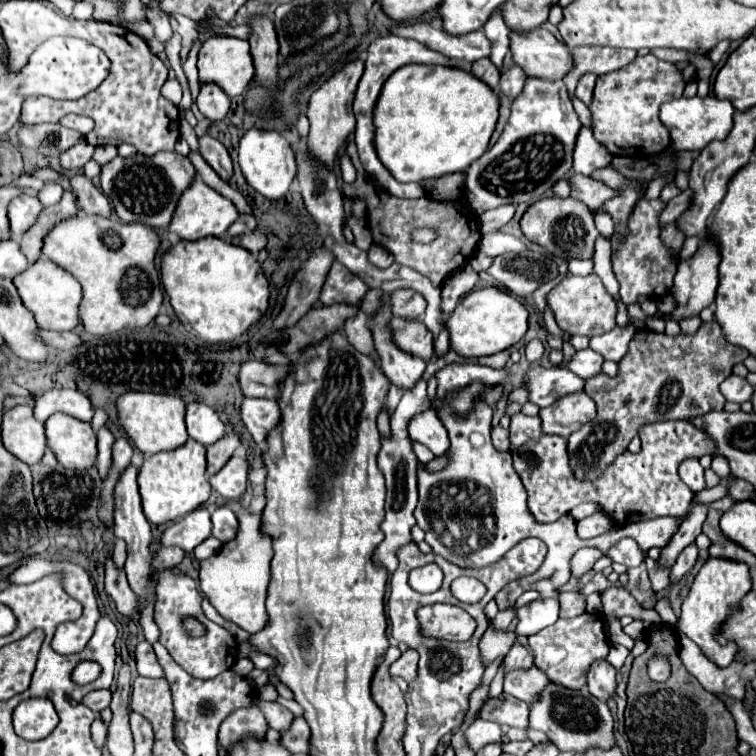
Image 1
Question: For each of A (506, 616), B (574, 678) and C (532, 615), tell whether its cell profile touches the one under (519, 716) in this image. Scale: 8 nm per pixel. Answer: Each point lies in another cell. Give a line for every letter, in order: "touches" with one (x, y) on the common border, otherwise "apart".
A: apart
B: apart
C: apart

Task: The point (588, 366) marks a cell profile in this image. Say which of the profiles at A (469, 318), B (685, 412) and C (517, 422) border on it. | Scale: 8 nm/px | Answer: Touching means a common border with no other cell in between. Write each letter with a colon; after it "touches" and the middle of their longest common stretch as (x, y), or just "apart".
A: apart
B: touches (592, 375)
C: apart

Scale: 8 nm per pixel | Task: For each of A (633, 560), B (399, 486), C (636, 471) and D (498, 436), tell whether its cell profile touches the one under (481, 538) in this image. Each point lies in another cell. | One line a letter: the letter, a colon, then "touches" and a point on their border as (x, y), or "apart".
A: touches (624, 537)
B: touches (418, 495)
C: touches (526, 495)
D: touches (493, 444)

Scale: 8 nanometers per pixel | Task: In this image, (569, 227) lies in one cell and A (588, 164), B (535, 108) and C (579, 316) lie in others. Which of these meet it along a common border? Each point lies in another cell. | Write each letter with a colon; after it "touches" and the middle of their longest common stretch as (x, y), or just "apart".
A: apart
B: touches (538, 199)
C: apart

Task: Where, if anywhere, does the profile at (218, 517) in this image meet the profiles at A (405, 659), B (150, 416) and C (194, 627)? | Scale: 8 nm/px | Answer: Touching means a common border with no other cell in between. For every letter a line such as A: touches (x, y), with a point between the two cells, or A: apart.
A: apart
B: apart
C: apart

